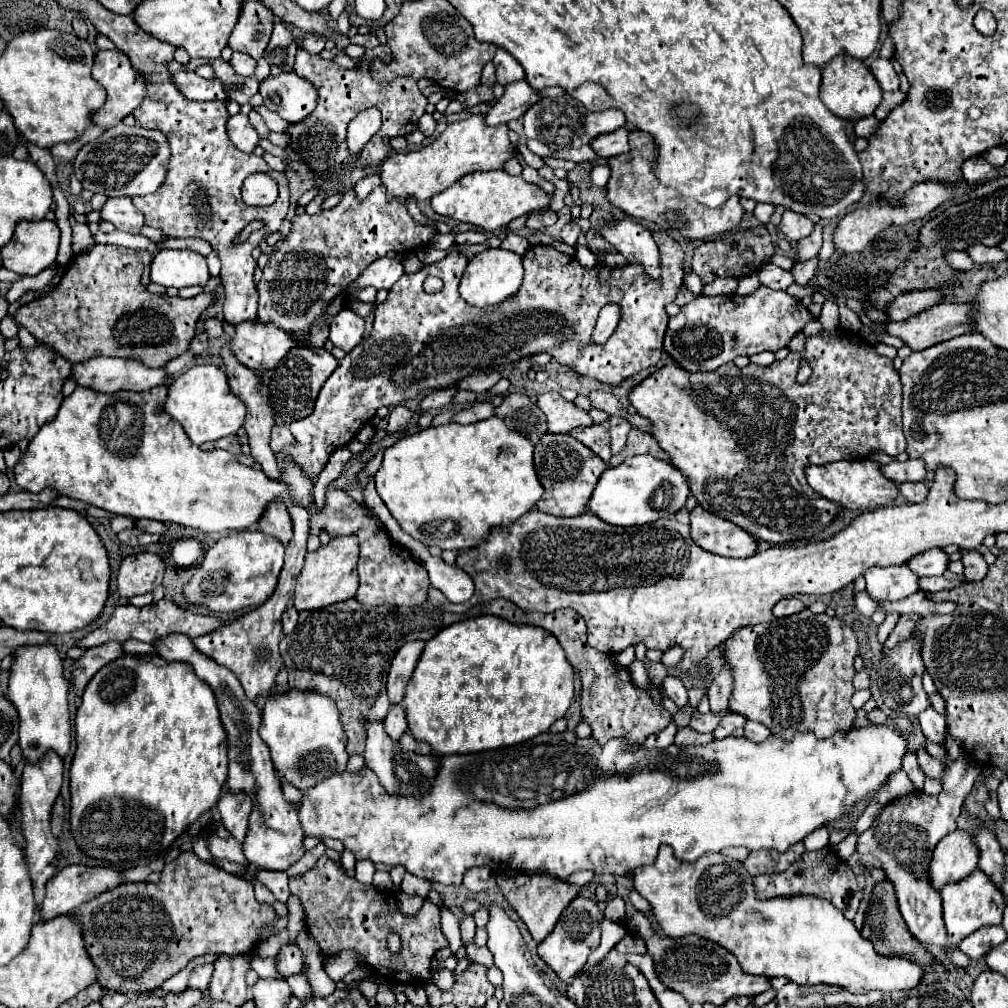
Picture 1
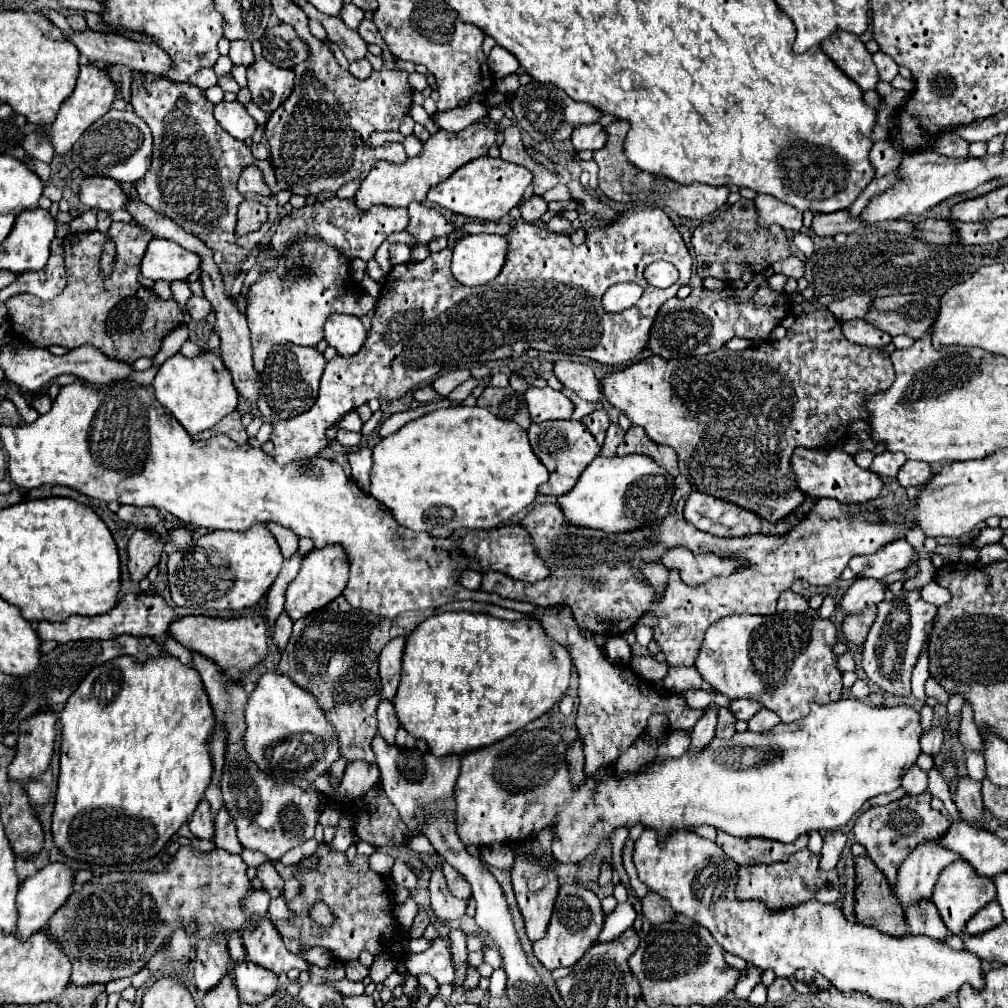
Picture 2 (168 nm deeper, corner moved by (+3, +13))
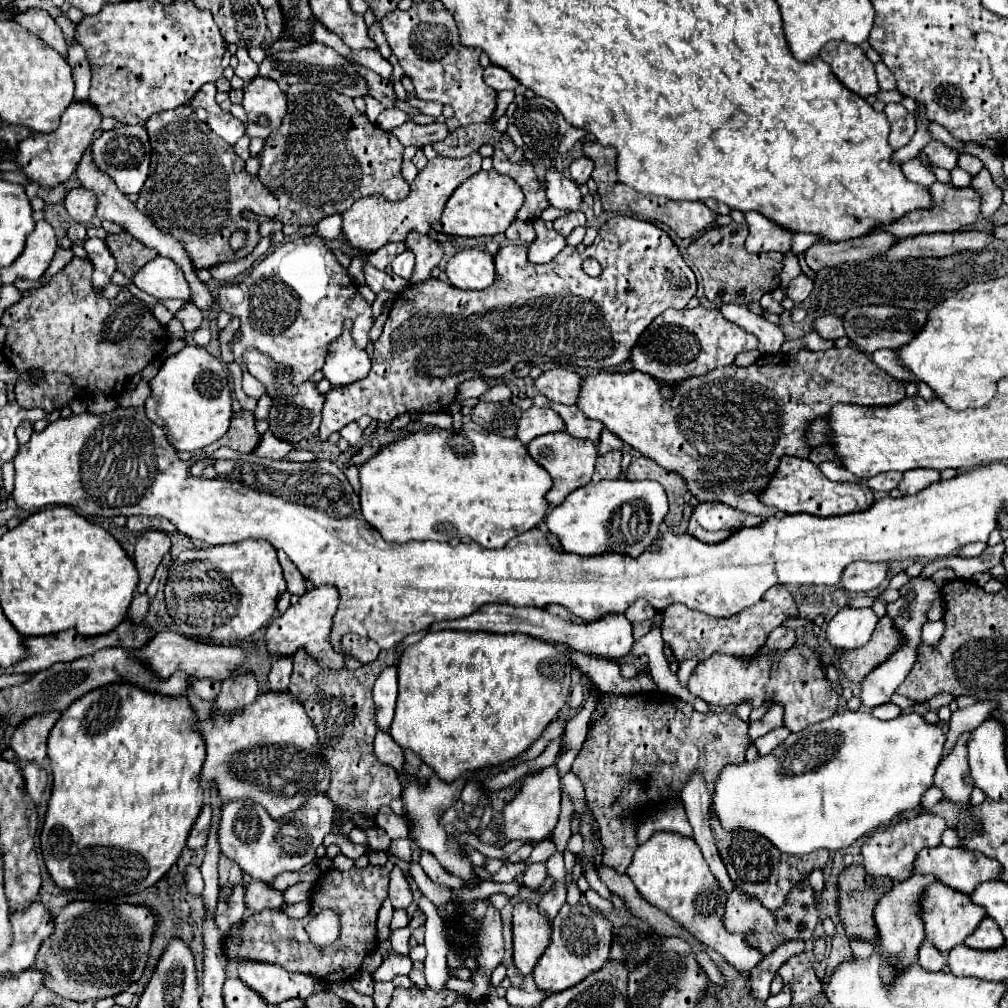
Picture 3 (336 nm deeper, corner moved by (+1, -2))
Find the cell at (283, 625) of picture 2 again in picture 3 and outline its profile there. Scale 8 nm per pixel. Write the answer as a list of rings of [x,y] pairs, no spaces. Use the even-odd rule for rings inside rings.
[[[274,660],[270,674],[268,674],[268,684],[272,692],[286,692],[290,684],[290,674],[292,674],[292,660]]]

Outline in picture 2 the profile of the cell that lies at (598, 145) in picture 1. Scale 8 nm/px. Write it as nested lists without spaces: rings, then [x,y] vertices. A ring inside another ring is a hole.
[[[588,123],[588,125],[578,125],[572,131],[570,139],[572,139],[572,145],[576,151],[582,151],[582,149],[598,151],[600,147],[606,145],[608,133],[604,131],[604,127],[600,123]]]

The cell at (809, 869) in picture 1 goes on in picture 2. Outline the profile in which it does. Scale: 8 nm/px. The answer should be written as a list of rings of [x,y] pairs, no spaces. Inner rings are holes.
[[[808,847],[796,851],[788,861],[780,861],[774,865],[752,865],[738,869],[738,897],[742,899],[760,899],[770,909],[786,909],[808,899],[818,899],[822,903],[836,903],[842,899],[840,895],[840,873],[838,869],[822,871],[820,869],[820,855],[812,853]]]

